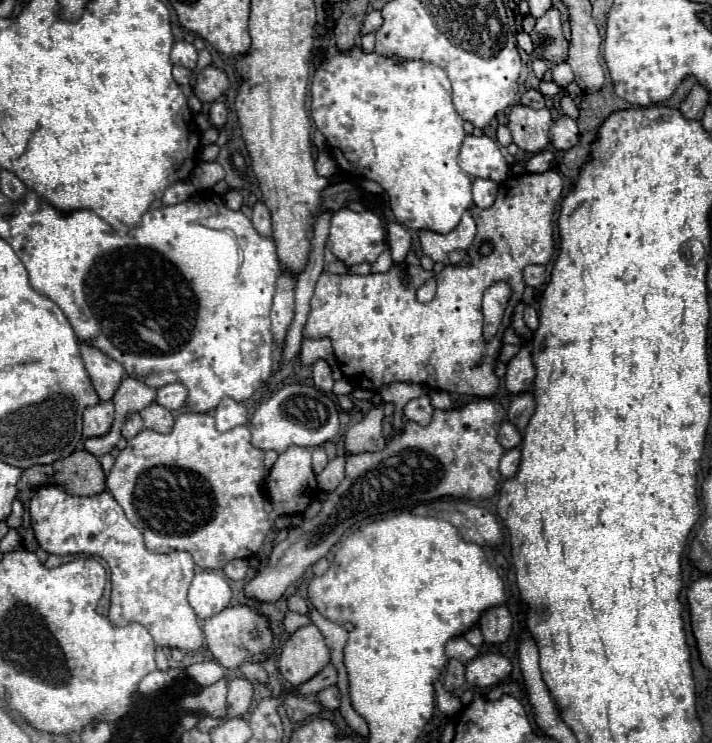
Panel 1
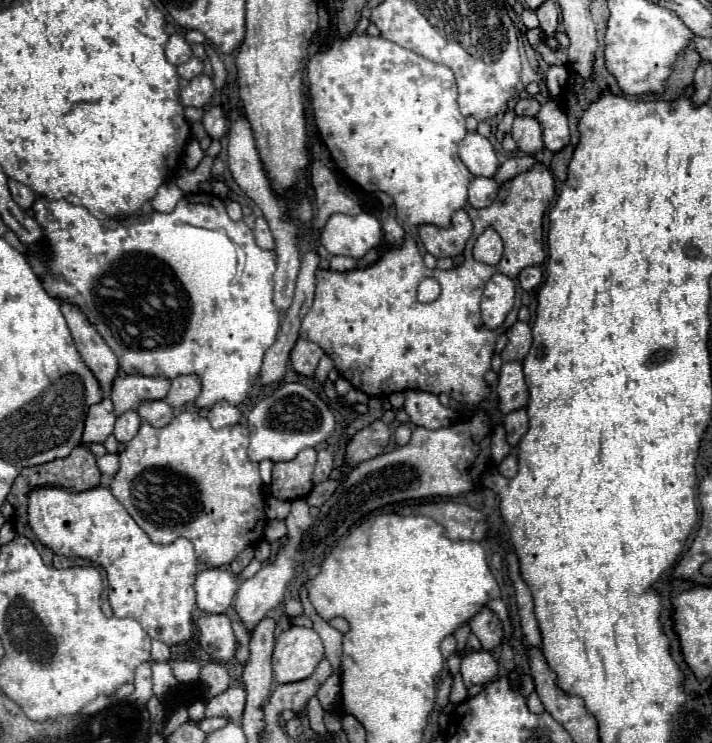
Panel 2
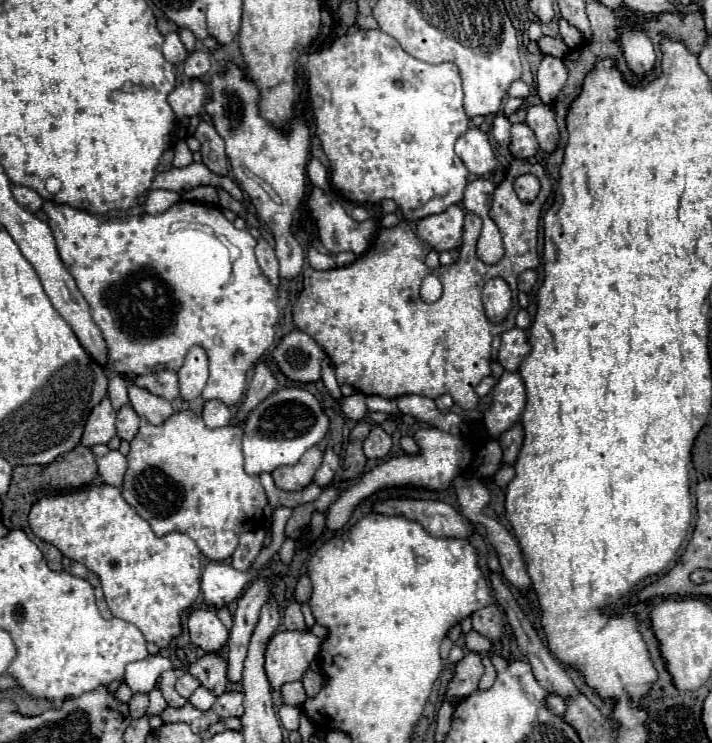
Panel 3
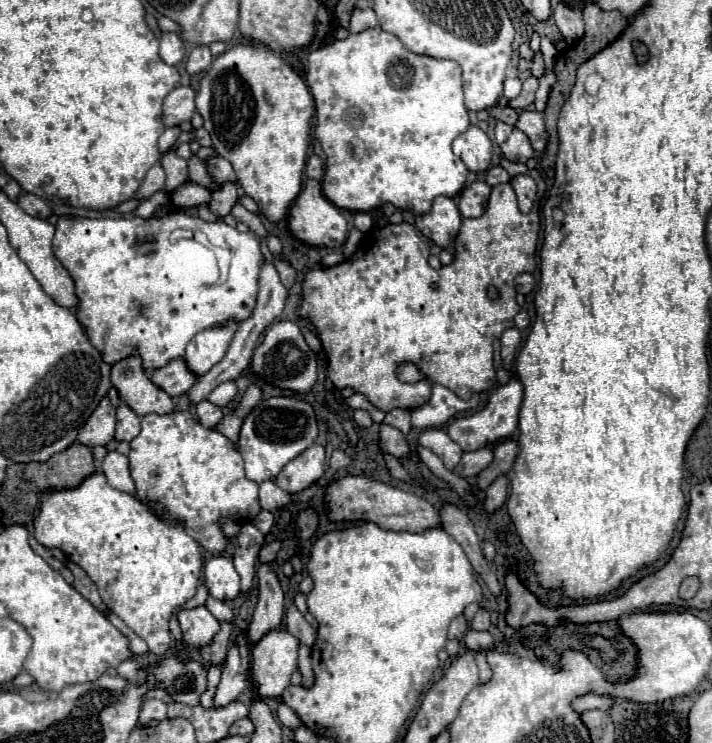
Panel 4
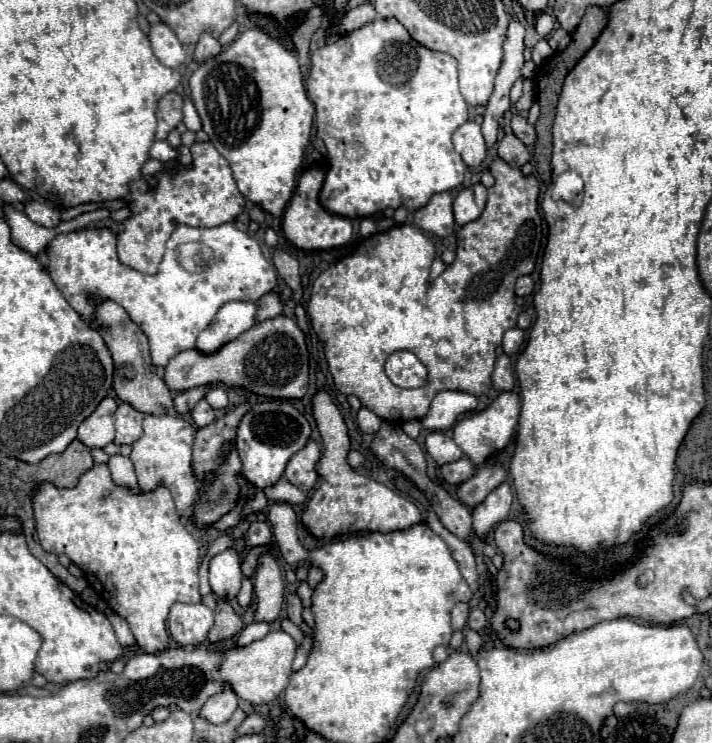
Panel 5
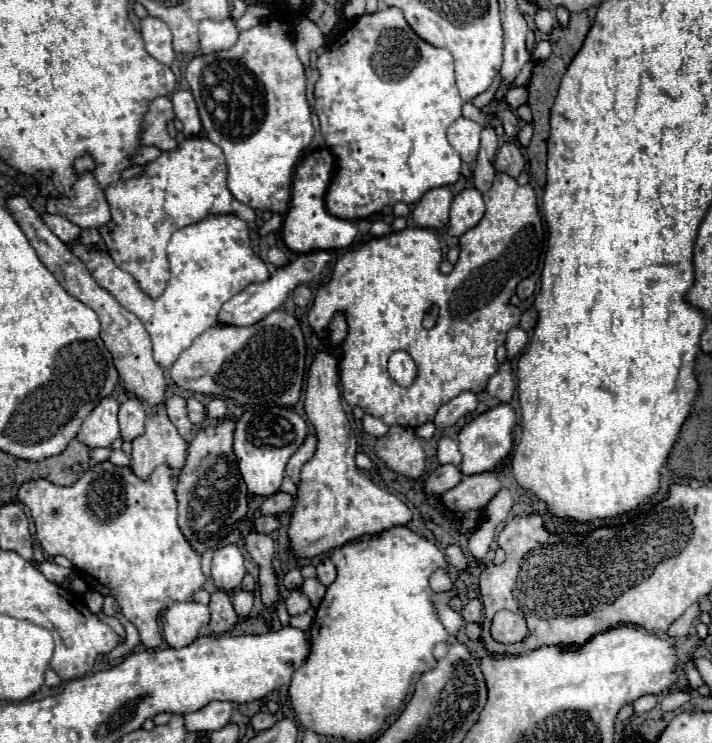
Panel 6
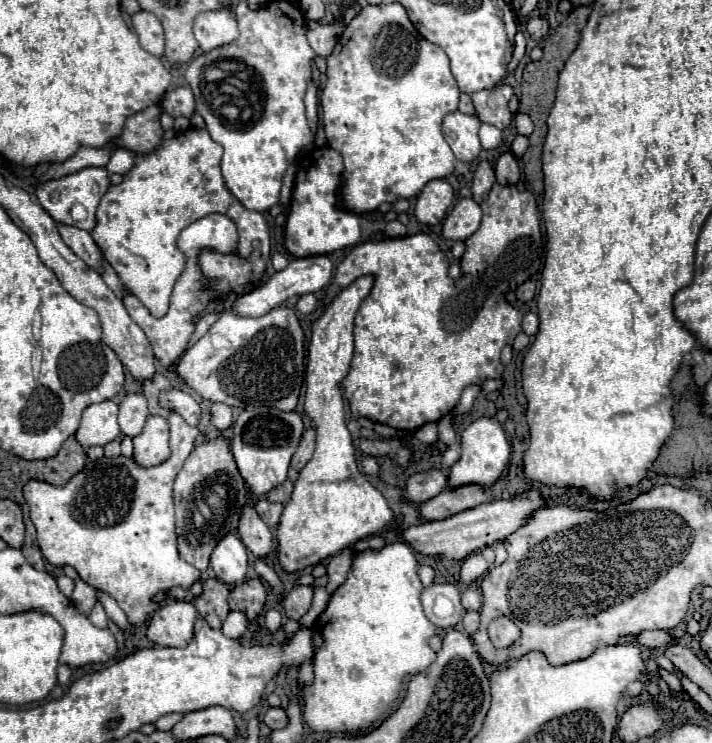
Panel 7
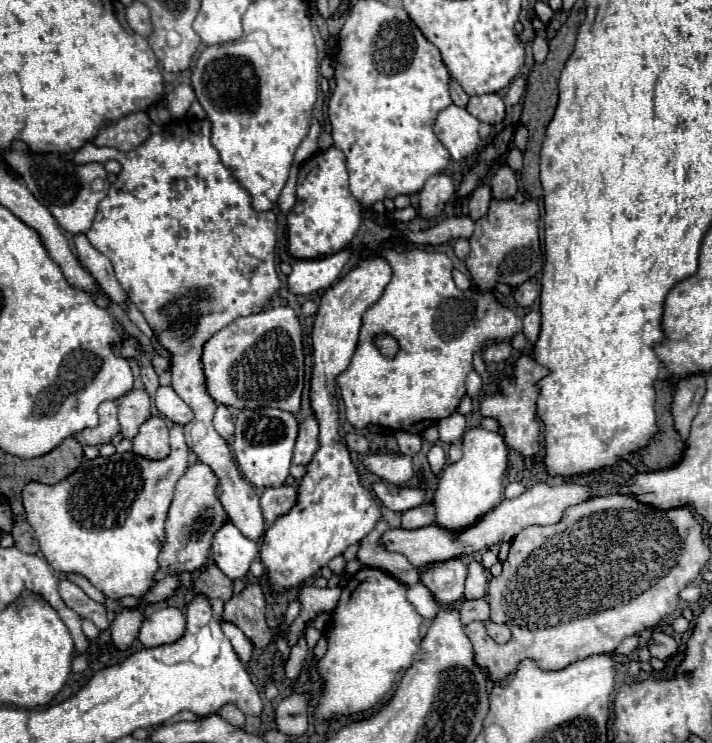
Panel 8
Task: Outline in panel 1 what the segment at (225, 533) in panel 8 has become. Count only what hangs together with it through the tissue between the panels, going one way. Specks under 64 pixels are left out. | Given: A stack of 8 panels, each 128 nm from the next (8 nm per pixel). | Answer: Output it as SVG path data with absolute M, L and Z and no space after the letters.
M212 570L198 572L188 590L188 602L202 620L224 610L230 598L232 594L228 594L228 580Z

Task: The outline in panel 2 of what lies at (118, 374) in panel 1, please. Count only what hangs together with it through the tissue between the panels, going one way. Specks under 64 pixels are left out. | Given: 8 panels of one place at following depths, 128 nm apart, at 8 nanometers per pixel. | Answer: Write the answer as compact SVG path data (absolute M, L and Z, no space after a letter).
M62 302L60 308L62 308L62 314L68 322L76 348L78 348L80 356L84 358L86 366L94 372L94 376L98 378L102 388L110 388L110 384L118 372L118 360L116 360L112 348L108 348L108 344L104 344L104 338L96 332L96 328L92 328L92 324L88 324L88 318L84 316L84 312L80 308L76 308L76 304Z

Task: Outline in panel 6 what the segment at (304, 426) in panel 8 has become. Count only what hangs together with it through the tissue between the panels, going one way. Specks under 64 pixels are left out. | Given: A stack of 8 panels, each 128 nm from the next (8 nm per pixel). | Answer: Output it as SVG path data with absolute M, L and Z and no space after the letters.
M308 434L306 440L304 440L304 444L292 454L292 458L288 460L288 466L286 466L286 474L288 474L294 482L298 482L300 468L314 456L314 452L316 452L316 436L314 436L314 434Z

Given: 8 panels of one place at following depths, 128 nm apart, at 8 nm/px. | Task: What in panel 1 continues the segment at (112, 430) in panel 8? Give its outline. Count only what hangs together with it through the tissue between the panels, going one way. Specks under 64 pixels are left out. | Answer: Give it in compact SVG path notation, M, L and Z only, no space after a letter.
M98 402L92 408L84 410L84 438L96 438L108 434L114 420L114 404Z

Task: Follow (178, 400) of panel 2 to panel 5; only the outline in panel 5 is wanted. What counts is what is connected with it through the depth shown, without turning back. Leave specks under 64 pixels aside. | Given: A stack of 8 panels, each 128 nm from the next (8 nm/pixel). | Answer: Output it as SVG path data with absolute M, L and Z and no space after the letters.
M238 300L226 302L210 322L210 326L198 336L196 348L202 352L214 352L222 344L238 338L242 332L256 324L258 302Z

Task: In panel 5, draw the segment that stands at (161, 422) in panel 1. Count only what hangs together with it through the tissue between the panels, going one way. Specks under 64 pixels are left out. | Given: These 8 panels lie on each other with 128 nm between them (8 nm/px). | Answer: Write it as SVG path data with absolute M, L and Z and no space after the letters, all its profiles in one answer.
M92 296L88 300L96 306L96 314L94 314L96 324L100 326L100 334L102 334L102 338L104 338L104 342L106 342L112 358L114 358L114 390L116 390L118 398L122 402L132 404L138 412L144 412L144 414L146 412L150 412L150 414L168 414L172 410L172 392L168 390L168 386L164 384L164 380L156 374L156 368L152 366L150 346L148 346L148 338L144 336L144 332L130 320L128 312L122 306L118 306L116 302L112 302L112 300L96 302L96 298L92 298Z

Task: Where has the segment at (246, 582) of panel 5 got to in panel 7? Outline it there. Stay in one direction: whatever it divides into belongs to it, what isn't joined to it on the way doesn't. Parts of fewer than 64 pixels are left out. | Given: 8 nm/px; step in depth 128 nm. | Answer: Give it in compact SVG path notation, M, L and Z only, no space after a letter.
M230 612L224 626L222 626L222 634L228 638L238 640L244 632L246 632L246 616L242 612Z

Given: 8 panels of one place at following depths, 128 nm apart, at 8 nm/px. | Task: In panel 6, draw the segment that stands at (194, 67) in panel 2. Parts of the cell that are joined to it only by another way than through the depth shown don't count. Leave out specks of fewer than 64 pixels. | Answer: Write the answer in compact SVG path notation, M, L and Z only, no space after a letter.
M232 18L226 20L202 20L200 22L200 50L202 54L212 54L234 46L238 40L238 30Z

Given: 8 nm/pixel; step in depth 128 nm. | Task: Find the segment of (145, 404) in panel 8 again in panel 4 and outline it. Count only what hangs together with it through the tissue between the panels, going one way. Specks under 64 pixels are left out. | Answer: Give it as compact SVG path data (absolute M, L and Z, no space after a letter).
M126 404L118 406L118 422L116 422L116 440L122 442L132 442L140 434L140 416L132 412Z

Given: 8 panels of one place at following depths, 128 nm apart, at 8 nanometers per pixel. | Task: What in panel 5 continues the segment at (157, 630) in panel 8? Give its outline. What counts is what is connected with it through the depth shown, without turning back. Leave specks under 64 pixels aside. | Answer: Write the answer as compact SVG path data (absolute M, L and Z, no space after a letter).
M176 602L170 608L168 630L170 636L180 646L198 646L200 642L204 642L212 624L214 624L214 612L202 602L194 606Z

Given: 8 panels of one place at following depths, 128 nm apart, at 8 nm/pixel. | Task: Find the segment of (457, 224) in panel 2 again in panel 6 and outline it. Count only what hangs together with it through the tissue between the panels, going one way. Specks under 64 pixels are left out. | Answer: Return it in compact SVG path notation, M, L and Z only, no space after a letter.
M448 186L428 190L414 206L412 220L422 228L444 228L448 224L448 212L452 204L452 192Z

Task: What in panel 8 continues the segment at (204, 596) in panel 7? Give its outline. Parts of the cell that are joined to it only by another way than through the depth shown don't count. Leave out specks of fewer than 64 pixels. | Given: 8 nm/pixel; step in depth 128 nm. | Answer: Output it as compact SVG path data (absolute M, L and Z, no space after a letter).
M212 562L212 564L206 564L204 570L200 572L194 590L202 592L202 594L206 594L210 598L214 618L220 620L222 606L232 598L234 582L228 580L228 576L224 576L224 572L220 572L220 568L216 568L216 564Z

